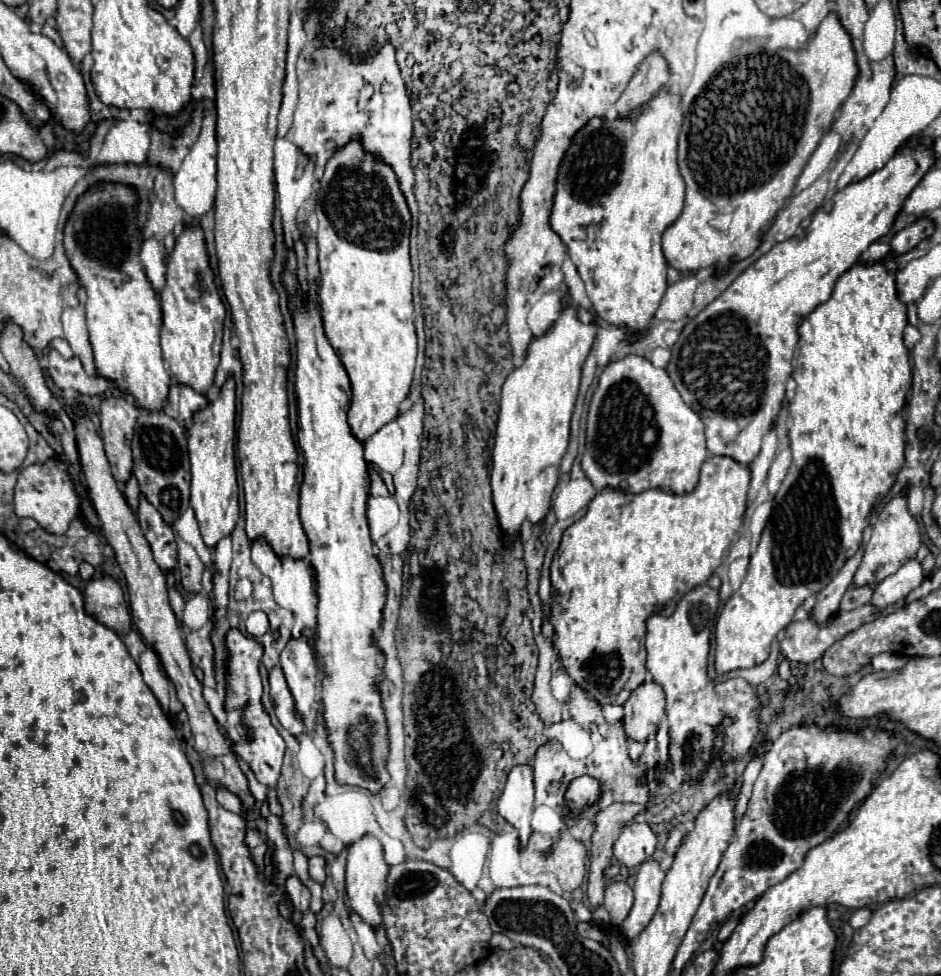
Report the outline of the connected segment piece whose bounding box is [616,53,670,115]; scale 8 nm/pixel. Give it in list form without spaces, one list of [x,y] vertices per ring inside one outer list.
[[[650,53],[650,57],[646,57],[642,65],[636,69],[626,91],[618,99],[616,103],[618,113],[628,115],[634,107],[648,103],[656,95],[656,91],[668,83],[668,77],[670,77],[670,69],[662,53]]]

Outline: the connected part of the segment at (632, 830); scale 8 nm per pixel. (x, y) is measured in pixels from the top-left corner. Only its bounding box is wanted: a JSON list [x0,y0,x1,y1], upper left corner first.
[614,823,656,867]

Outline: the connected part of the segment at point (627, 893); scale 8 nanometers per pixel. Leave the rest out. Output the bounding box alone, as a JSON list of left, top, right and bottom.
[604,881,632,925]

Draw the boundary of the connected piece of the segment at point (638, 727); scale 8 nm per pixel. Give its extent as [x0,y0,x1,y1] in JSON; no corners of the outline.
[624,681,666,741]

